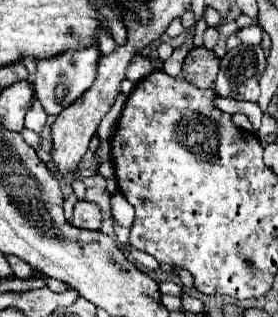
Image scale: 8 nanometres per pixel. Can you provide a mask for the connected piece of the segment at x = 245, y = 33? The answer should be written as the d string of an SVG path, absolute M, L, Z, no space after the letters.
M245 27L239 31L239 37L243 43L251 43L251 45L259 45L261 43L261 27Z

